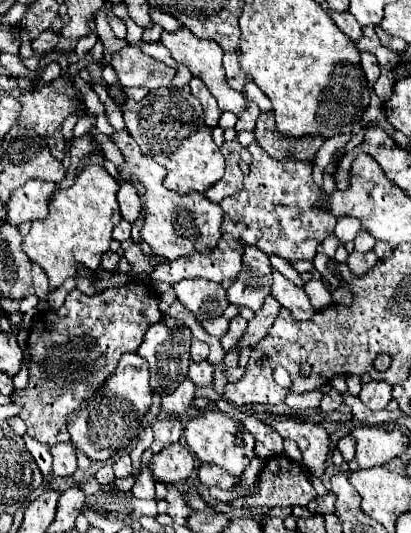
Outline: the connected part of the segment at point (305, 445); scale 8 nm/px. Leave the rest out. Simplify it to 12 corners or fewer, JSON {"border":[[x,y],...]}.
{"border":[[273,416],[267,424],[297,442],[303,464],[325,474],[331,438],[323,424],[297,416]]}

